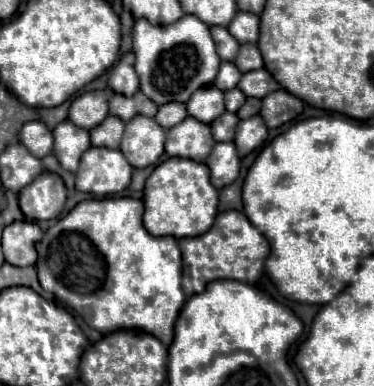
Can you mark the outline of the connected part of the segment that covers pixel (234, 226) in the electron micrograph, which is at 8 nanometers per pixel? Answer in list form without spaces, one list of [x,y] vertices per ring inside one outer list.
[[[227,210],[217,214],[215,224],[209,232],[195,238],[181,238],[179,248],[182,254],[183,275],[192,275],[191,294],[201,293],[209,282],[223,278],[255,284],[263,274],[265,258],[269,254],[267,238],[239,210]]]

